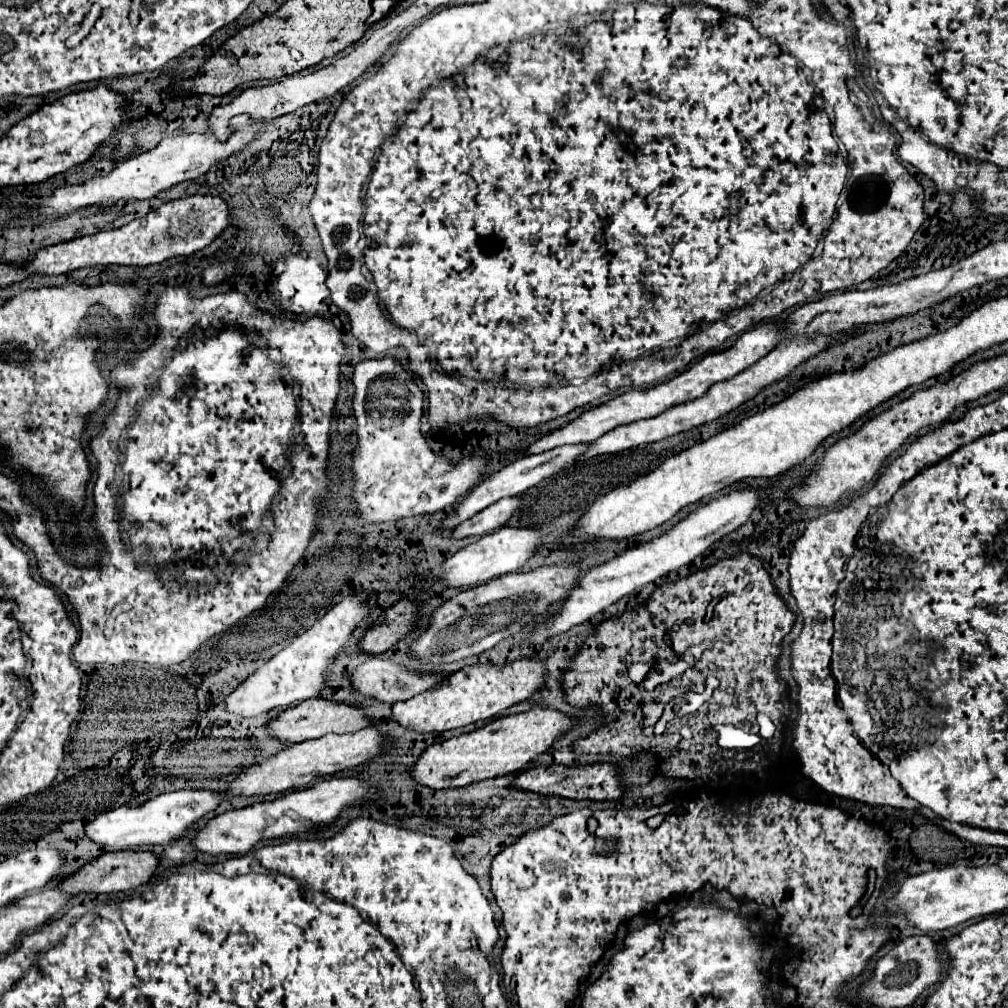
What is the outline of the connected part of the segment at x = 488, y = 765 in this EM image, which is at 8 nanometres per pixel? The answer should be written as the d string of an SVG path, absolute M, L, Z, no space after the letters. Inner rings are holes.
M533 707L517 715L499 717L471 733L463 733L443 743L429 745L421 753L421 757L415 761L415 765L409 769L409 775L419 785L425 785L429 789L453 789L453 787L465 787L483 779L517 773L523 767L527 767L533 757L545 753L555 739L559 739L565 731L573 727L573 723L575 721L569 719L567 715L553 709L541 709L541 707Z

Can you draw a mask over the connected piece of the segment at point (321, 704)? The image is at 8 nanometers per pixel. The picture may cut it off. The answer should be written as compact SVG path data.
M307 699L291 709L281 711L275 719L267 721L267 731L273 739L281 741L281 743L303 743L307 739L319 739L327 733L335 733L335 735L345 735L345 733L355 733L363 727L369 725L369 719L365 717L365 711L359 707L351 707L345 703L333 703L333 701L325 701L325 699Z

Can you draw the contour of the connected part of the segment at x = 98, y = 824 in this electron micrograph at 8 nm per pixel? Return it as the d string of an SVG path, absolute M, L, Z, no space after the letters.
M173 791L163 793L155 799L145 801L139 807L117 807L105 813L99 813L85 827L87 839L103 845L105 849L135 849L141 845L169 845L175 839L183 837L189 827L195 827L205 815L215 811L219 805L219 795L215 791Z

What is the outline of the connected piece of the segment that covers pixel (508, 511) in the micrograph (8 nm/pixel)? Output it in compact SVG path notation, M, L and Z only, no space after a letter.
M519 497L501 499L493 505L489 505L487 509L479 511L477 515L473 515L471 519L463 521L459 527L455 527L451 537L465 539L465 537L483 537L487 533L493 533L499 527L503 527L503 523L519 509L519 505L521 505Z

